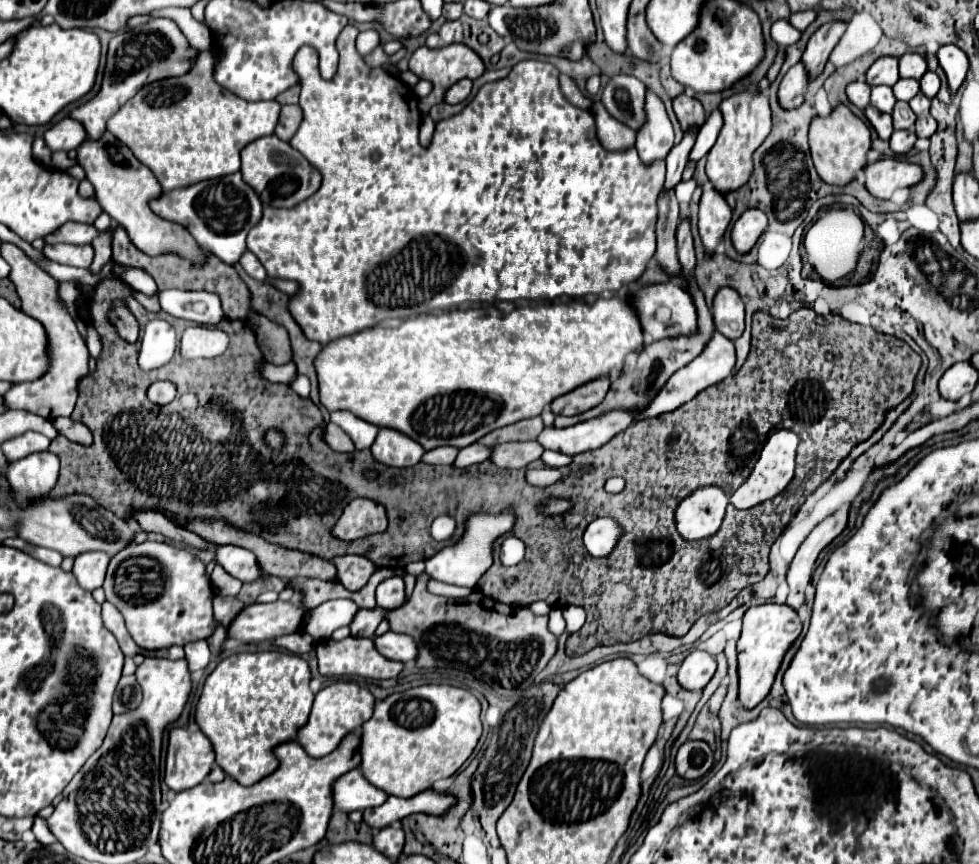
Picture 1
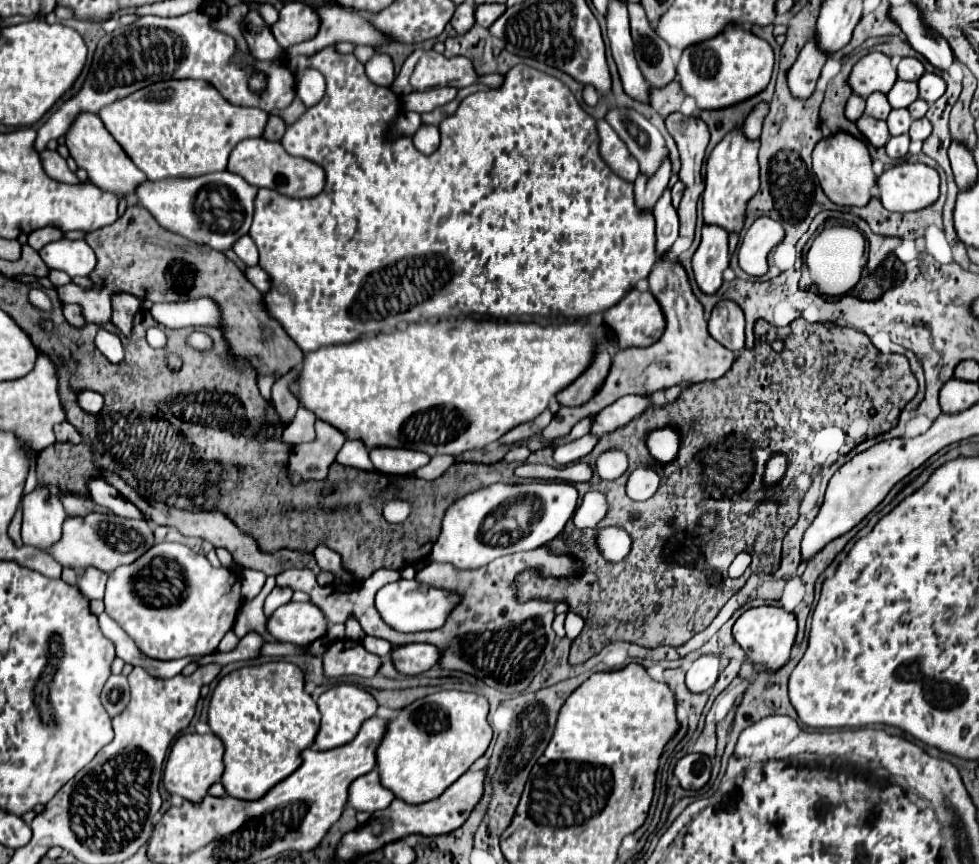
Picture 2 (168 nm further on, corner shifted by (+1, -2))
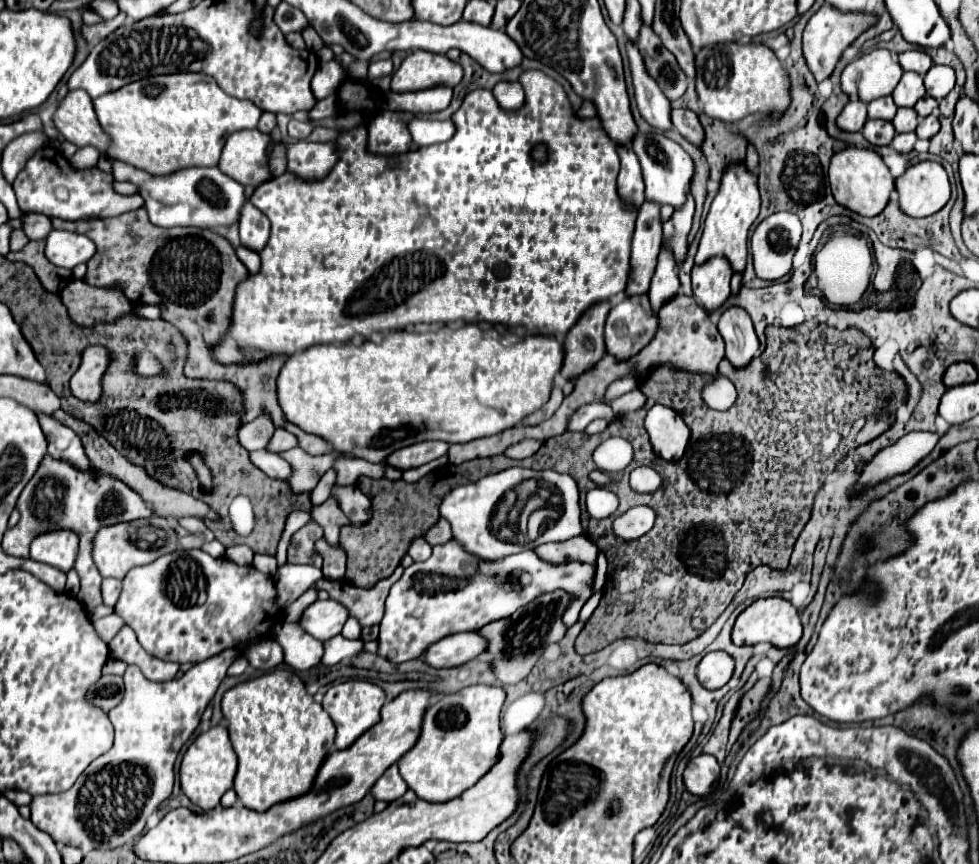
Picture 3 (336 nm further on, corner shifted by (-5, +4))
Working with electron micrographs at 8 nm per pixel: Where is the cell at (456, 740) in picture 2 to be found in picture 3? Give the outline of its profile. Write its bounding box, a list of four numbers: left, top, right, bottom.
[399,685,505,801]

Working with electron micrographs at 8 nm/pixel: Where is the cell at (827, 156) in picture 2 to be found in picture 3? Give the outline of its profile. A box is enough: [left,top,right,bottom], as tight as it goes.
[829,147,895,217]

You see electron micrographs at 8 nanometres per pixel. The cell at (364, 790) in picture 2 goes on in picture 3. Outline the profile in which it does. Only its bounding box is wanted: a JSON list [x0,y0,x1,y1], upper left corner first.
[371,765,407,801]

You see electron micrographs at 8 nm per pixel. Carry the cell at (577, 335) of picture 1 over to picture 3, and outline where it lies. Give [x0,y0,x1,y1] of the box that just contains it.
[277,323,563,463]

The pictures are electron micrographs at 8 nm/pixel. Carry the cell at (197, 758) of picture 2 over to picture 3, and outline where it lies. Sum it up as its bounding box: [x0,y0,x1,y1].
[179,725,237,811]

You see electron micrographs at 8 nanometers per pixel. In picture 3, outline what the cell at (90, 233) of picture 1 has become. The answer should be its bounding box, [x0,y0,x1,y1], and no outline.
[23,213,53,239]

